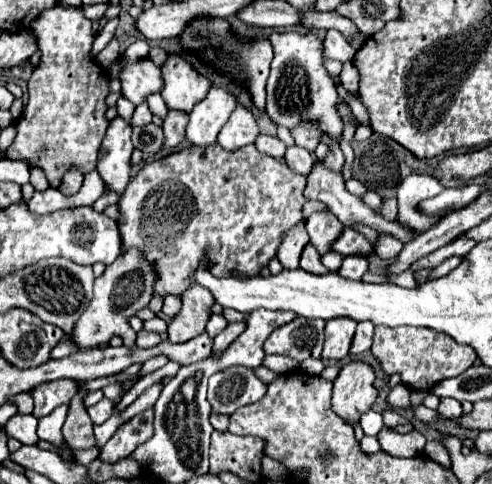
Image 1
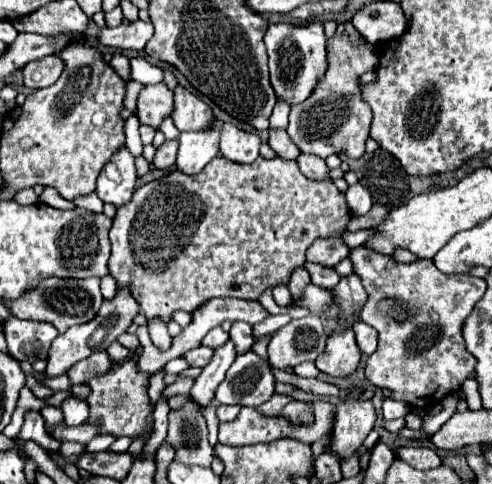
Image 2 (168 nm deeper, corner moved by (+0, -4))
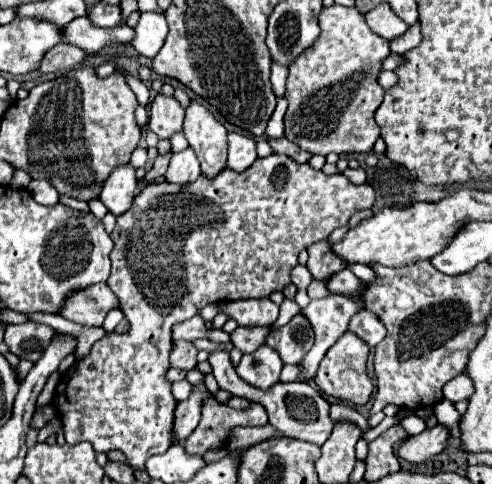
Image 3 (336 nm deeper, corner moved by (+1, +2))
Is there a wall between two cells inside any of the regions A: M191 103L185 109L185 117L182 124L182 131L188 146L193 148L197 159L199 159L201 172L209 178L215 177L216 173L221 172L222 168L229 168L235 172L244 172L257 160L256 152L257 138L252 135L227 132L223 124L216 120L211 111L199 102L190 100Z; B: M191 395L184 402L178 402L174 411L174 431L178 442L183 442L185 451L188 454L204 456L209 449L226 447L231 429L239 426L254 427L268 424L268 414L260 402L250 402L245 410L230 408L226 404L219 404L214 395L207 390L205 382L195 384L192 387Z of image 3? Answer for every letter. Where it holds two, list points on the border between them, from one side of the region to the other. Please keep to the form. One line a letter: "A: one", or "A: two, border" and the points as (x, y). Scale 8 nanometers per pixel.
A: two, border (228, 133), (226, 135), (226, 166)
B: two, border (212, 397), (209, 397), (202, 404), (200, 419), (183, 442)

